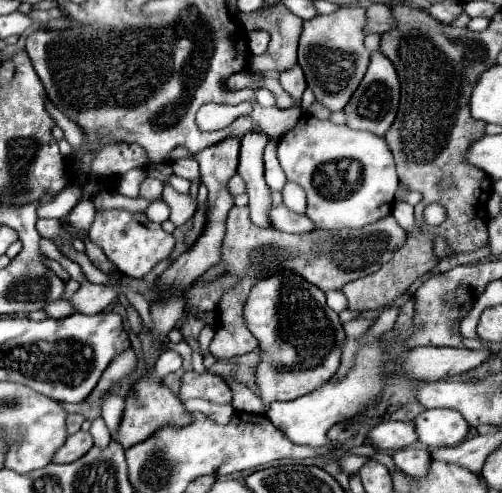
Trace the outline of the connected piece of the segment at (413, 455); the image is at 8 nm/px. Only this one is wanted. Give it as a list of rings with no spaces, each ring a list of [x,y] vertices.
[[[408,447],[408,449],[396,451],[394,463],[396,463],[396,467],[402,469],[404,473],[414,475],[414,477],[420,477],[420,475],[426,475],[426,473],[428,473],[428,467],[430,467],[430,455],[428,455],[426,449],[414,449],[414,447]]]

